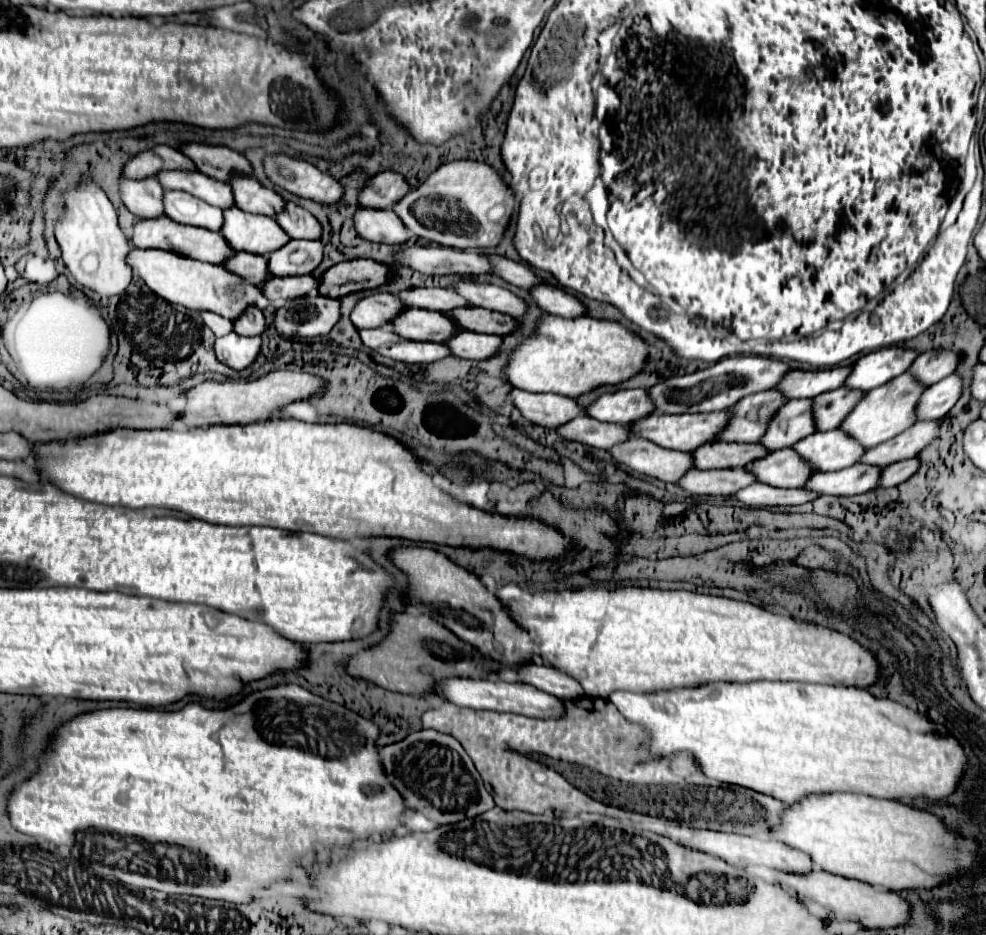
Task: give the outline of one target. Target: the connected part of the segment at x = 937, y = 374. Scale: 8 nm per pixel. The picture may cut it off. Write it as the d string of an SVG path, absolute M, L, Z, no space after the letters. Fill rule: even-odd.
M927 351L917 355L917 359L909 367L909 373L919 385L929 387L951 375L957 367L957 361L959 357L951 351Z

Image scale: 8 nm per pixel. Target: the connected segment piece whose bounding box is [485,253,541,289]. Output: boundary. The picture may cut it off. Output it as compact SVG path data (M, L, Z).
M489 253L485 257L487 257L489 265L491 265L491 273L505 279L511 285L529 289L529 287L541 283L541 279L535 277L535 273L527 265L521 265L517 261L511 261L511 259L507 259L503 255L495 255L495 253Z

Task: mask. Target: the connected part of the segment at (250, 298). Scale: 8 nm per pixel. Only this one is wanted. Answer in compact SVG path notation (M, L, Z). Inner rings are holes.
M131 249L125 257L127 265L133 273L145 281L145 285L159 297L169 303L183 305L187 309L207 309L215 311L227 319L235 319L241 315L247 305L257 305L259 287L251 283L243 283L243 279L235 279L235 275L227 275L219 265L195 261L173 251L161 249Z

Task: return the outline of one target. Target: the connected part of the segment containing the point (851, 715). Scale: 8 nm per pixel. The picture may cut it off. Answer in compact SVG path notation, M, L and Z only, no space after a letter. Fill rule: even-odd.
M751 681L751 683L703 683L695 687L679 687L679 689L661 689L655 693L633 693L633 691L615 691L609 695L609 701L619 709L619 713L635 723L641 725L647 733L645 749L653 759L665 759L675 753L691 753L695 761L699 763L699 769L705 777L715 779L719 783L727 785L739 785L753 789L757 793L775 797L783 803L791 803L791 799L797 799L799 795L809 795L815 791L845 791L845 793L863 793L871 797L881 799L897 799L897 797L929 797L929 799L941 799L947 797L957 783L957 777L963 775L963 767L967 767L967 757L953 737L943 737L937 731L937 725L931 721L925 721L919 713L891 701L891 699L877 699L865 689L859 687L835 687L835 685L819 685L819 683L801 683L801 681Z

